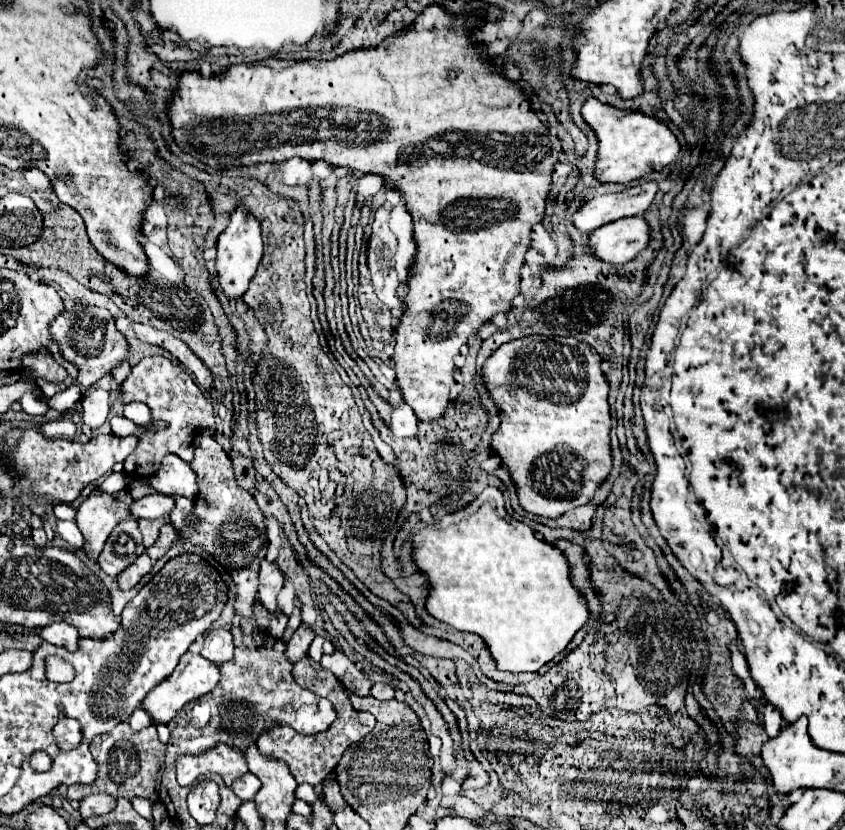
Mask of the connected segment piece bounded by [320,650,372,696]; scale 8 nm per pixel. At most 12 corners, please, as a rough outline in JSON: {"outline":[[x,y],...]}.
{"outline":[[340,650],[322,656],[328,668],[352,694],[368,696],[372,682]]}

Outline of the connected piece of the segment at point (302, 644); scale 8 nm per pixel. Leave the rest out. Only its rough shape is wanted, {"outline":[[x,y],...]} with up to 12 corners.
{"outline":[[300,626],[286,644],[288,662],[304,658],[314,632]]}

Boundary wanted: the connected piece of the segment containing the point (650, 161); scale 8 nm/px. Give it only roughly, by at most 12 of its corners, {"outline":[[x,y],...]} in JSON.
{"outline":[[586,98],[598,138],[594,174],[630,184],[680,152],[648,114]]}

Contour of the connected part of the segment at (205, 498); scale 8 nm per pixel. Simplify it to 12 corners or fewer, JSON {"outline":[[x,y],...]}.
{"outline":[[200,438],[198,494],[178,540],[202,546],[252,616],[268,548],[264,512],[228,454]]}

